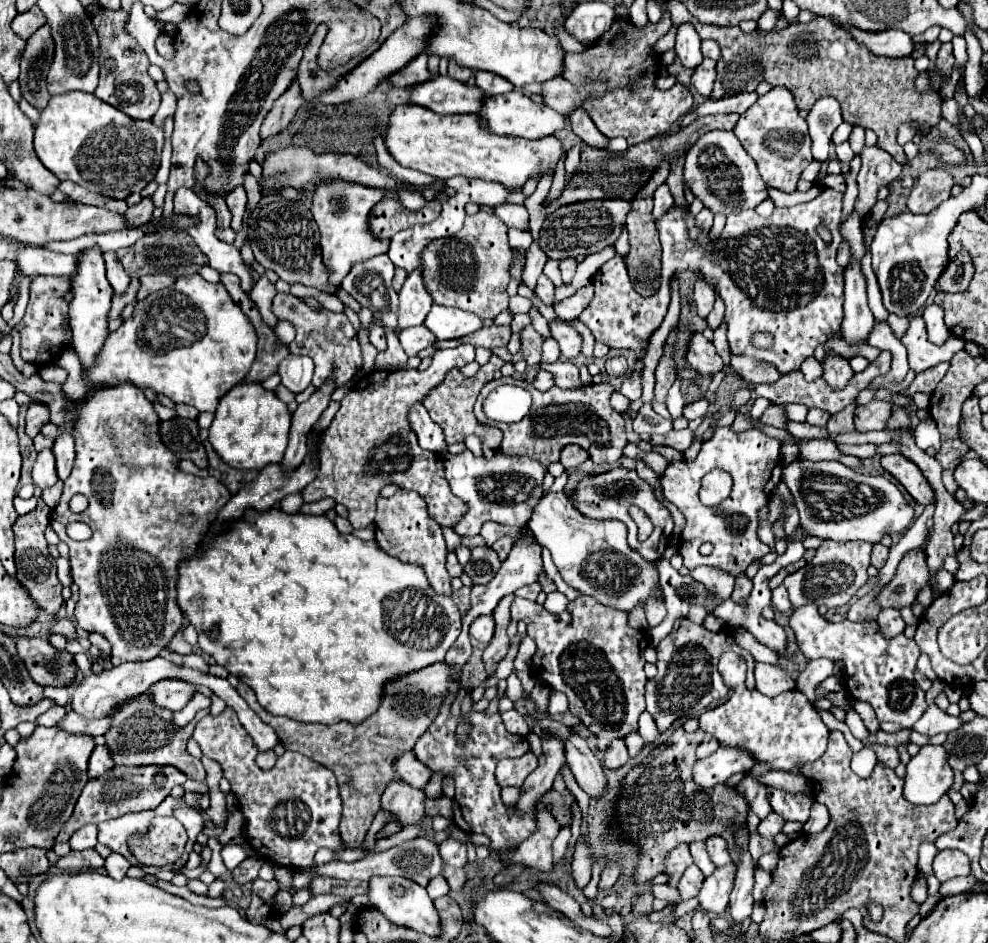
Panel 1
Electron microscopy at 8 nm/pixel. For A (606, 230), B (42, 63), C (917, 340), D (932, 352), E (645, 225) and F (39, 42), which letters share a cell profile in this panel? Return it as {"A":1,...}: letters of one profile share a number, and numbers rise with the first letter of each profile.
{"A":1,"B":2,"C":3,"D":3,"E":4,"F":2}

